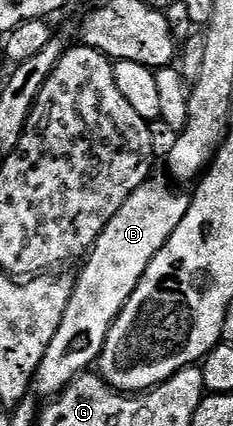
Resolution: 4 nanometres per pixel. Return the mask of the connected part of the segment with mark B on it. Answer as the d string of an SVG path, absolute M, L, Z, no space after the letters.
M147 180L125 199L121 211L109 219L82 262L83 271L74 280L75 289L71 292L69 307L65 307L61 327L57 327L57 335L53 335L53 343L49 343L45 359L41 359L41 367L35 373L34 396L54 398L74 377L88 372L98 362L105 339L117 315L121 315L125 303L129 303L129 295L137 291L141 275L145 275L157 251L161 251L173 231L177 231L177 223L185 219L191 197L174 193L155 180Z

